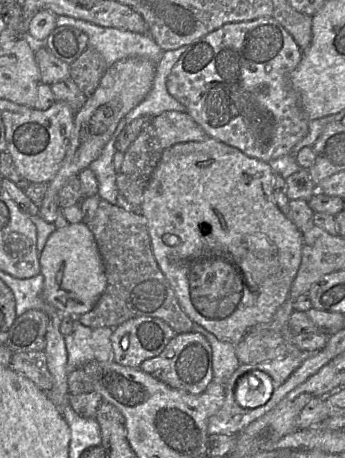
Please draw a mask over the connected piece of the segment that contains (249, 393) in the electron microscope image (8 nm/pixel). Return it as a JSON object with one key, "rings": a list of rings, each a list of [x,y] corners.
{"rings":[[[251,370],[238,381],[235,400],[242,408],[255,409],[269,401],[272,391],[271,377],[261,370]]]}

